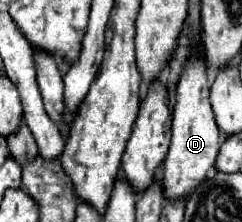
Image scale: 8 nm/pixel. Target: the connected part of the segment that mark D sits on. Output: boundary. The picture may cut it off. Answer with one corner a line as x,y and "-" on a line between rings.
192,55
184,67
182,79
176,87
176,105
172,119
172,143
168,157
162,167
162,193
168,201
192,195
196,187
206,179
208,171
214,167
218,149
220,149
220,131
216,127
212,107
210,107
210,89
204,57

